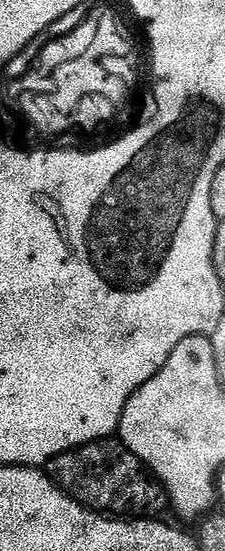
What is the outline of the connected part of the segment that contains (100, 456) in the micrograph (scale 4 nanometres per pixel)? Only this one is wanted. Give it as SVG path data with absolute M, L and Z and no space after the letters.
M116 438L100 439L94 443L88 443L82 447L76 447L65 451L62 455L56 455L47 464L47 474L54 485L63 493L67 493L76 503L82 505L88 511L95 511L98 515L110 517L157 517L161 510L166 510L167 500L161 482L131 453L126 449L125 444Z

